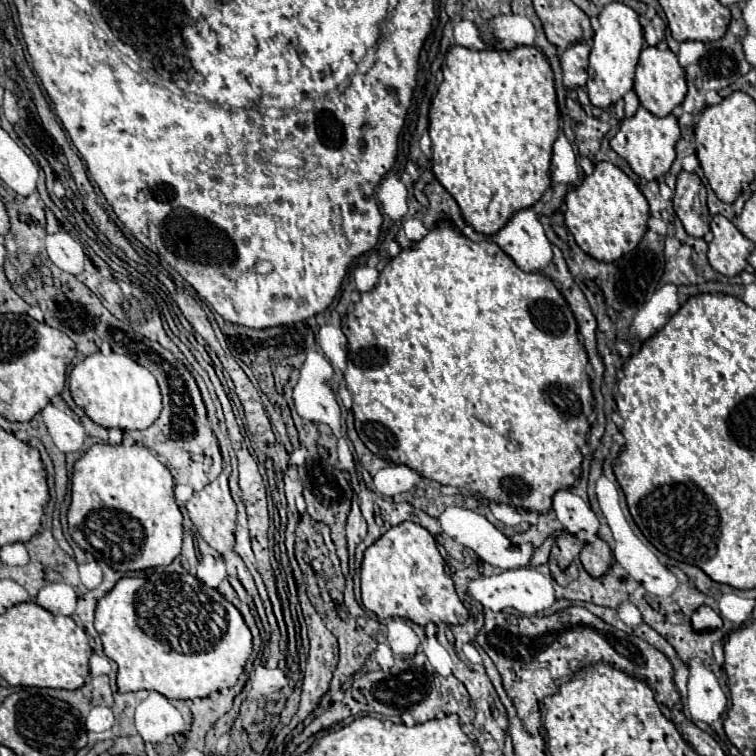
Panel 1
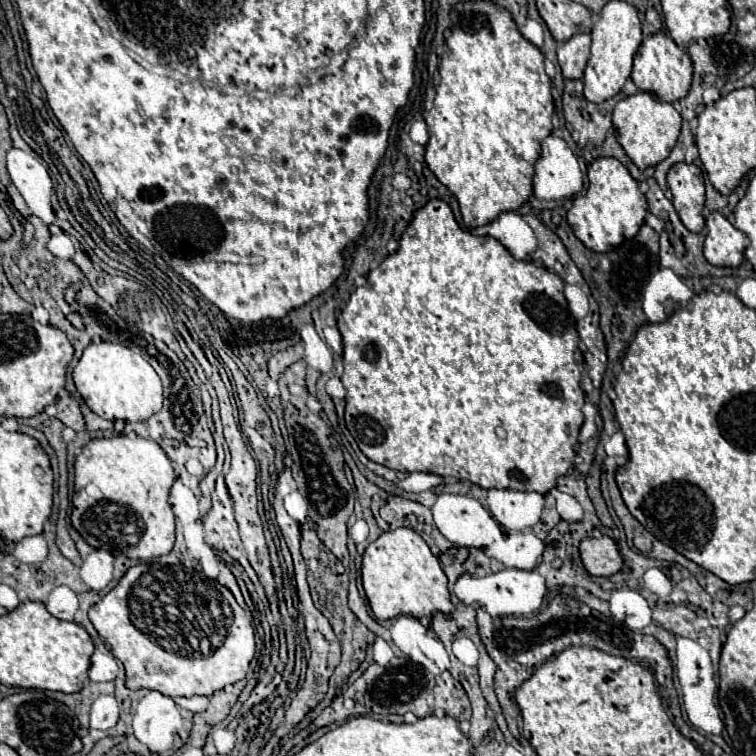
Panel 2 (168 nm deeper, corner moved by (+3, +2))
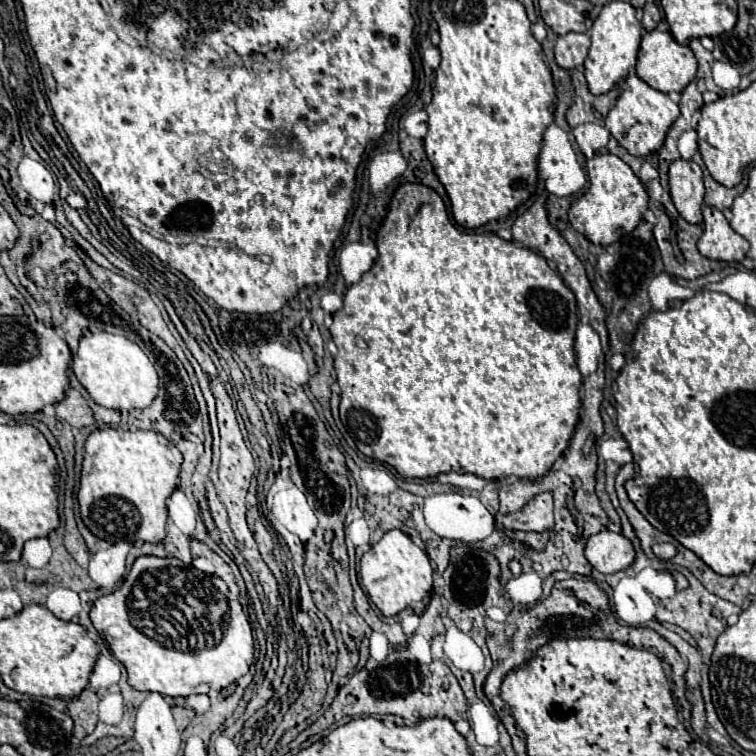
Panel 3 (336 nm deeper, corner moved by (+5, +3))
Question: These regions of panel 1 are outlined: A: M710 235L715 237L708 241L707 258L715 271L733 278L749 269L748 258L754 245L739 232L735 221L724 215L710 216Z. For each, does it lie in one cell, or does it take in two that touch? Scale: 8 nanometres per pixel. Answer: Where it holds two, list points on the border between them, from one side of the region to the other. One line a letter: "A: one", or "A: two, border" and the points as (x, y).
A: one

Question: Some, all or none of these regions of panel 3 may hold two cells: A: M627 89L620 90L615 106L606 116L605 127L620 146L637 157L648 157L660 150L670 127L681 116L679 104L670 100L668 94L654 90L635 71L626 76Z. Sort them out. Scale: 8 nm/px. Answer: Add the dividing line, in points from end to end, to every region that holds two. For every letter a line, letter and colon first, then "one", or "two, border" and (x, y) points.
A: one

